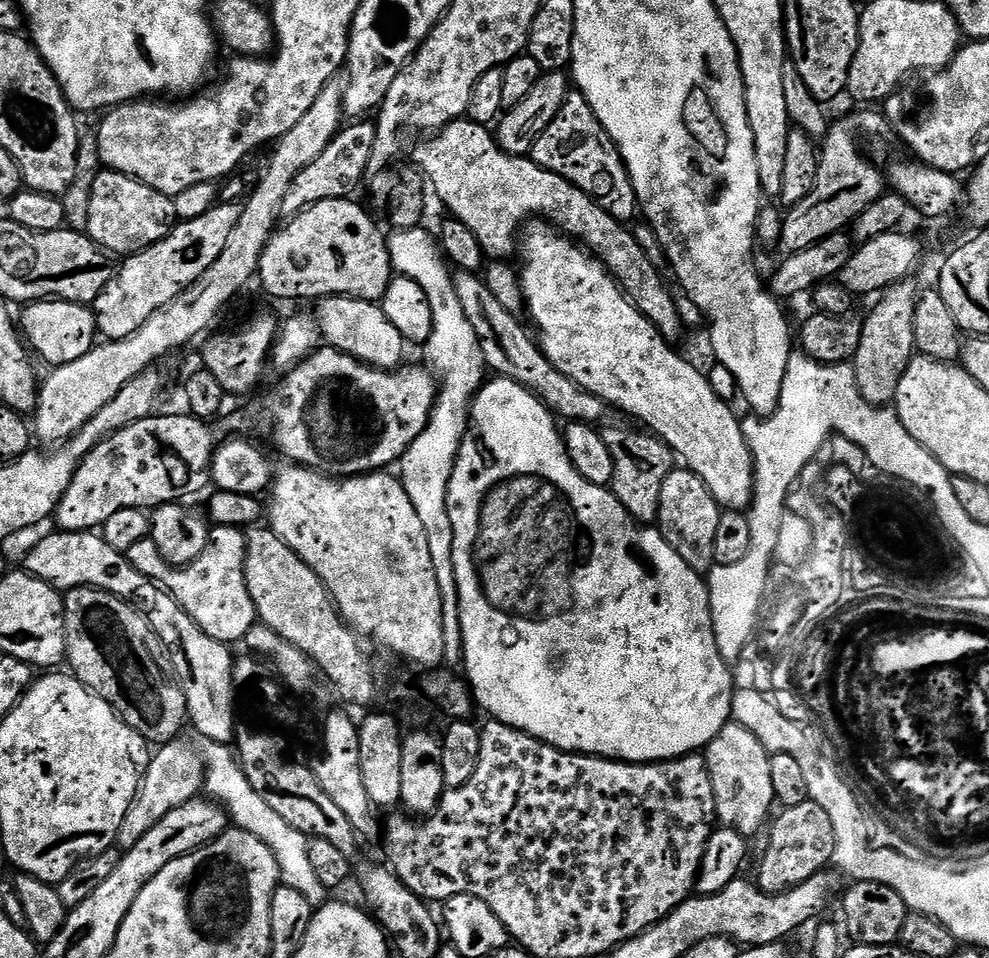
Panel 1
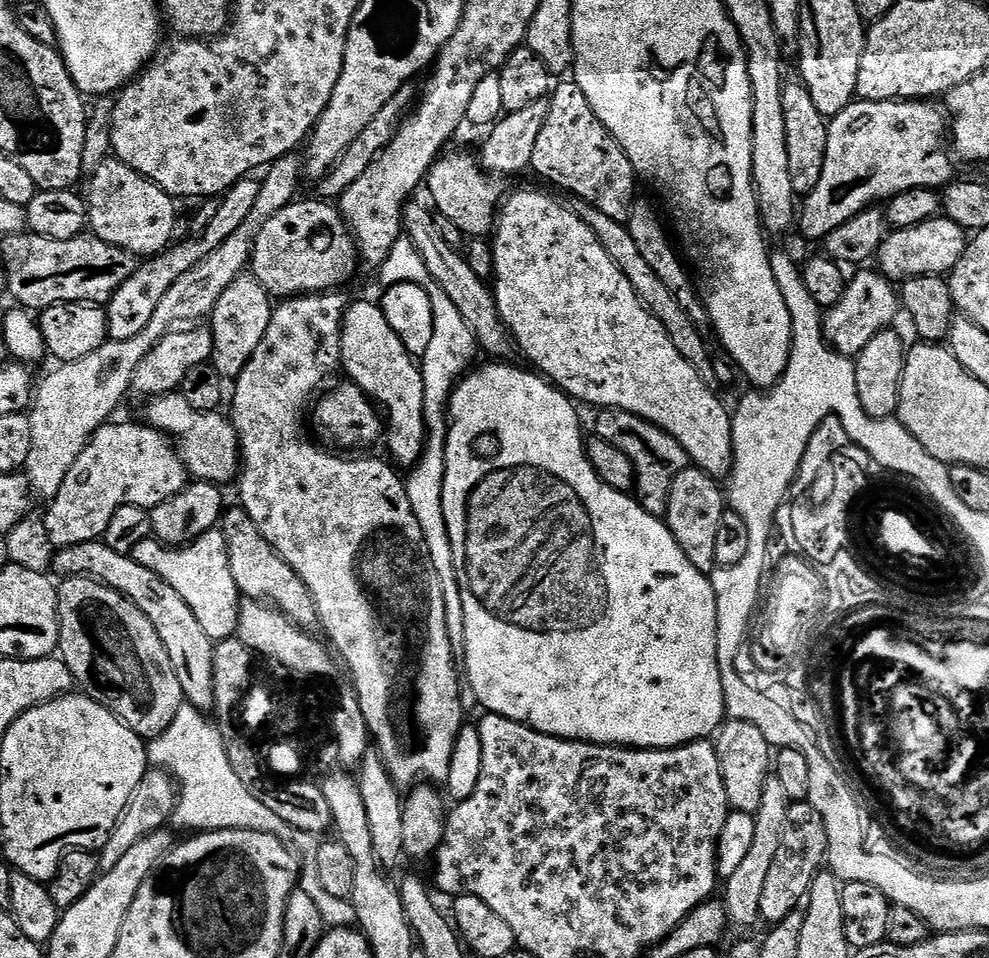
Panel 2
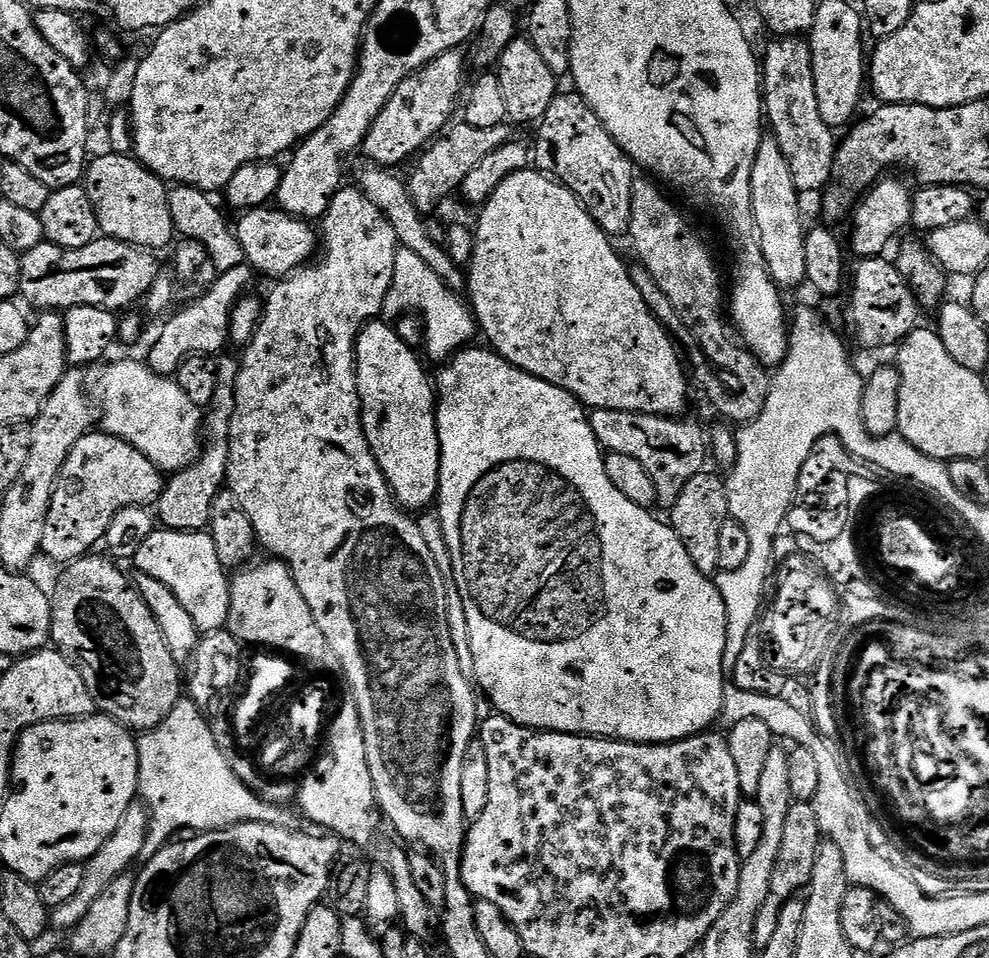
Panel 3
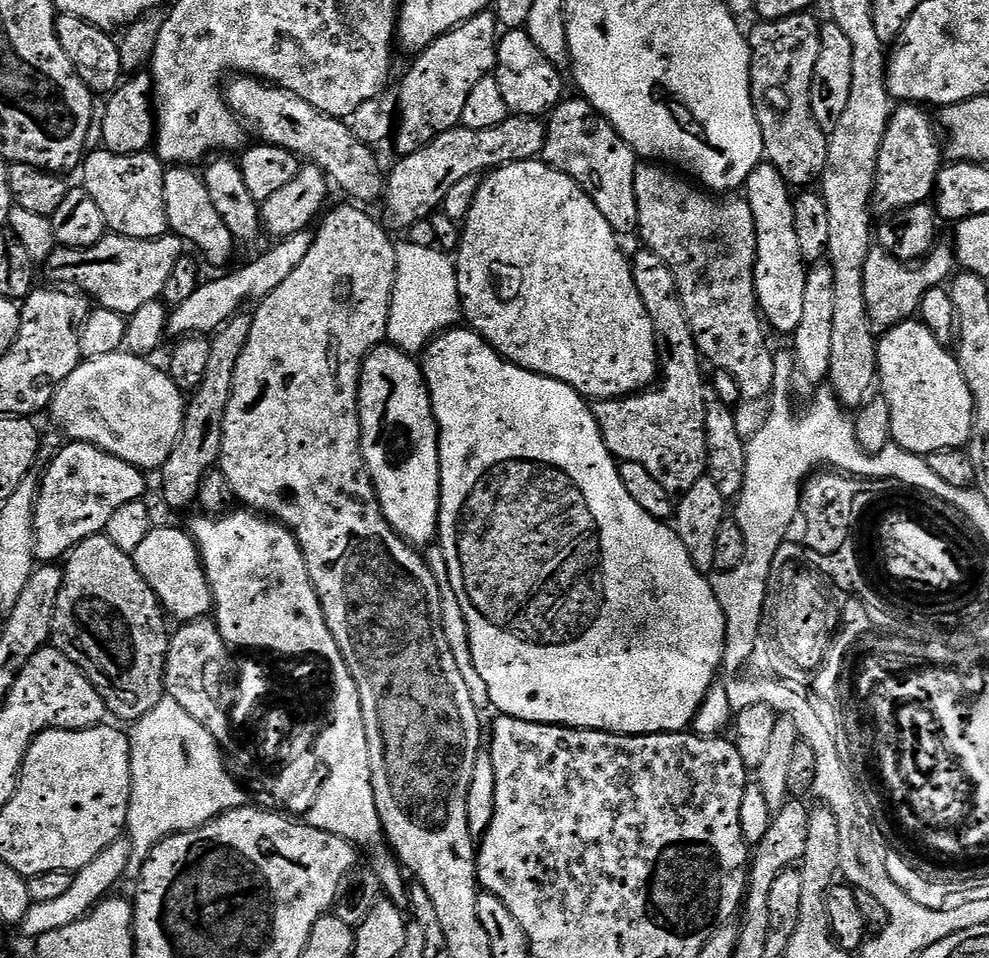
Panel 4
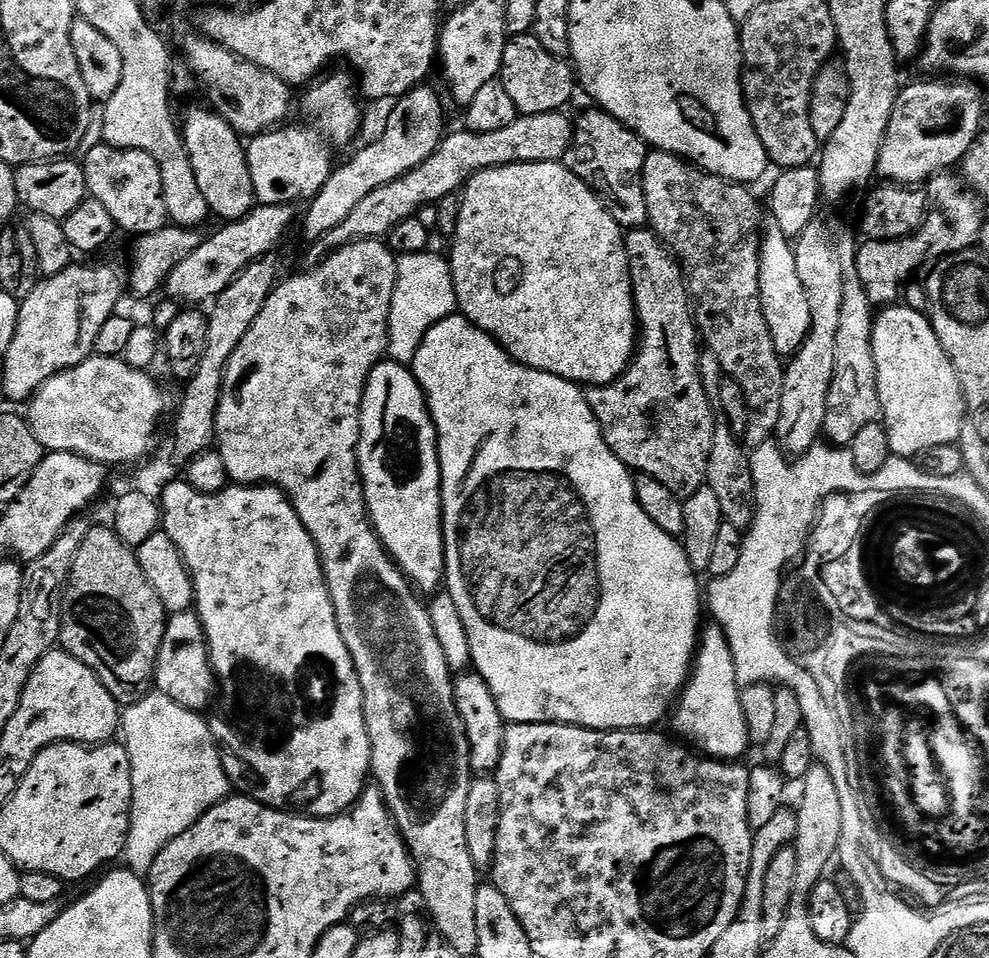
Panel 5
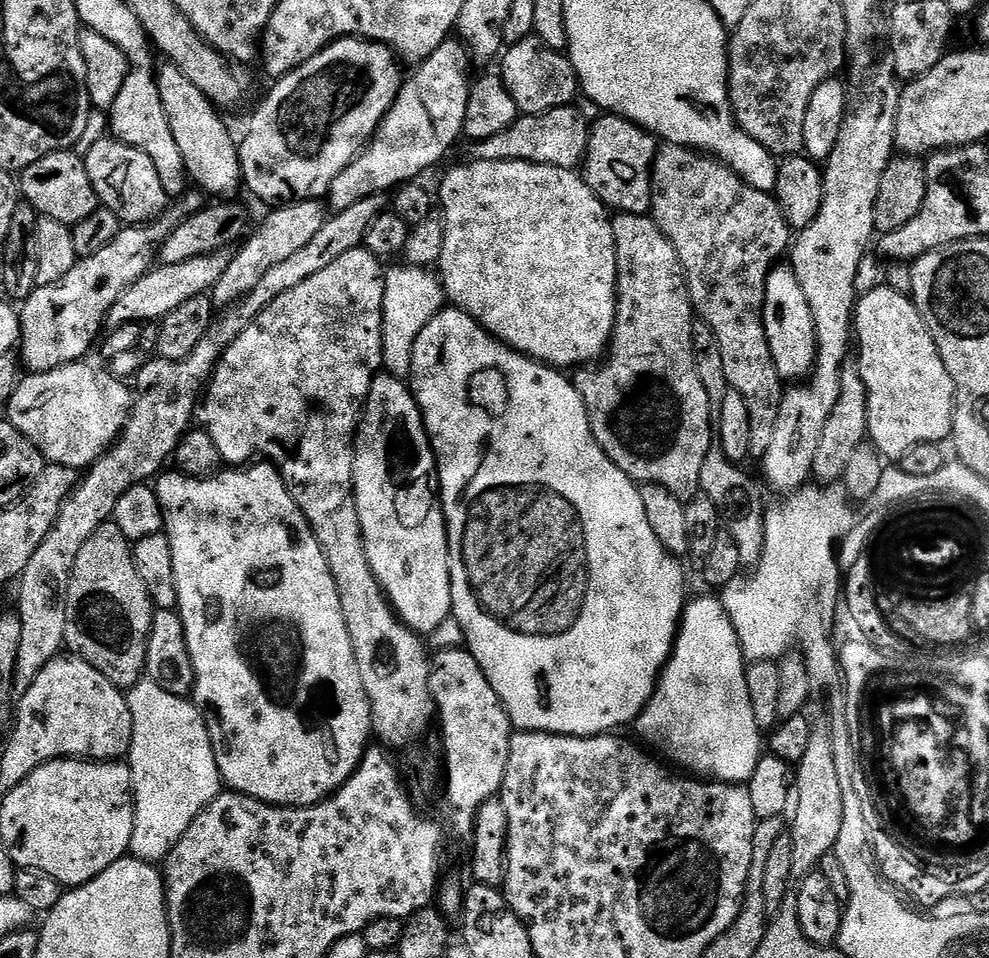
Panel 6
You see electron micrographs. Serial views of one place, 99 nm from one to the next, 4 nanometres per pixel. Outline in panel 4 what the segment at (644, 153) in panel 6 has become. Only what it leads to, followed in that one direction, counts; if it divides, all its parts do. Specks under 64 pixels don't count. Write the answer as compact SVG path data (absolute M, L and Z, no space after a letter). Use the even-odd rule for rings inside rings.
M565 98L552 109L546 120L546 142L542 159L545 164L566 174L586 195L592 199L594 206L602 210L602 218L610 222L610 226L621 237L635 233L638 229L638 202L634 194L634 174L638 167L636 151L610 126L610 122L590 102L583 98Z

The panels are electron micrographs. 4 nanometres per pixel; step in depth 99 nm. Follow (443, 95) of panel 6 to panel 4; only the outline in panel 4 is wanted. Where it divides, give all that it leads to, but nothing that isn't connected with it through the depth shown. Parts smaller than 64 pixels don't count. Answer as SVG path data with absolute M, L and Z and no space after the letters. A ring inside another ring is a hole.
M311 231L283 237L277 243L280 244L277 248L262 253L257 260L244 265L233 276L220 276L217 280L205 279L199 288L194 290L194 294L190 295L190 298L171 309L167 335L172 338L180 338L185 334L215 334L218 329L224 327L224 323L230 317L237 315L243 309L240 307L247 300L262 301L275 288L282 286L282 282L286 282L286 278L290 278L290 274L294 274L294 270L300 265L302 258L306 258L306 253L309 252L312 245L312 237Z

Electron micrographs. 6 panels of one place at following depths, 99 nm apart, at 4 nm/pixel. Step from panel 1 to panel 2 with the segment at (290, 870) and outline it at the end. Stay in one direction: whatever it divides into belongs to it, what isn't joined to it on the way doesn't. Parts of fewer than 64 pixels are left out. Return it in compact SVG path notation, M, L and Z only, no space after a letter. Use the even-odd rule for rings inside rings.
M184 703L178 714L174 714L174 722L170 722L170 726L166 726L161 736L155 737L147 749L149 765L153 769L167 772L179 785L174 824L180 828L193 828L191 831L196 834L231 828L274 834L280 839L281 845L299 853L302 869L298 877L299 891L314 898L318 910L322 910L325 925L334 929L352 928L356 924L356 911L352 903L332 897L323 888L322 882L318 882L318 846L321 841L317 833L298 830L282 822L274 810L262 806L255 792L245 786L238 774L234 774L234 766L230 766L219 727L205 713L199 712L193 704Z

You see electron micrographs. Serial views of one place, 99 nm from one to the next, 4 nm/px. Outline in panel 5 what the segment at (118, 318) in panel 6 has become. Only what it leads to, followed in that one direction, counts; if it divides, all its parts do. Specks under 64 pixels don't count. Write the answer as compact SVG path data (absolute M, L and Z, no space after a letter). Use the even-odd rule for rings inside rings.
M266 204L253 207L242 219L225 223L212 237L201 239L194 254L182 258L170 274L166 285L167 299L177 300L184 306L204 306L215 301L217 296L246 270L255 260L273 251L272 247L283 238L296 216L297 209L291 204Z

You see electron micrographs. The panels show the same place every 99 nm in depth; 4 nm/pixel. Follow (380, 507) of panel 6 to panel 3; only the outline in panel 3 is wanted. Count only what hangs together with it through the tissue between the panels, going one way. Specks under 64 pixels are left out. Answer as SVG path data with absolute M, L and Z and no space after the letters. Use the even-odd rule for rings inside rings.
M377 318L370 324L364 325L360 336L356 340L356 389L360 395L360 407L362 409L362 419L364 422L364 433L370 442L370 450L374 454L374 458L378 462L378 466L382 470L382 474L386 478L388 488L392 491L392 496L397 504L405 510L413 510L412 508L424 508L428 503L437 499L440 490L440 435L436 429L436 393L434 391L433 381L428 380L428 376L424 373L424 368L420 365L421 357L412 353L412 348L395 332L391 323L385 322L383 319Z

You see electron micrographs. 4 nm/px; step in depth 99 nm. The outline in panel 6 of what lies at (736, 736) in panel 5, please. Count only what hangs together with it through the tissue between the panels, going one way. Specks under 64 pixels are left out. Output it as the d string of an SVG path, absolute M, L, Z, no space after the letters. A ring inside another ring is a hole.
M712 596L689 599L680 618L680 631L676 633L672 657L660 673L660 681L656 683L650 702L634 721L634 729L641 736L639 739L649 749L657 748L652 750L661 757L669 756L673 765L681 764L676 766L697 777L722 784L747 785L762 755L762 729L754 716L754 706L750 706L750 692L746 690L747 673L744 651L738 642L734 622L730 622L730 614L726 614L723 599L716 597L715 600Z

